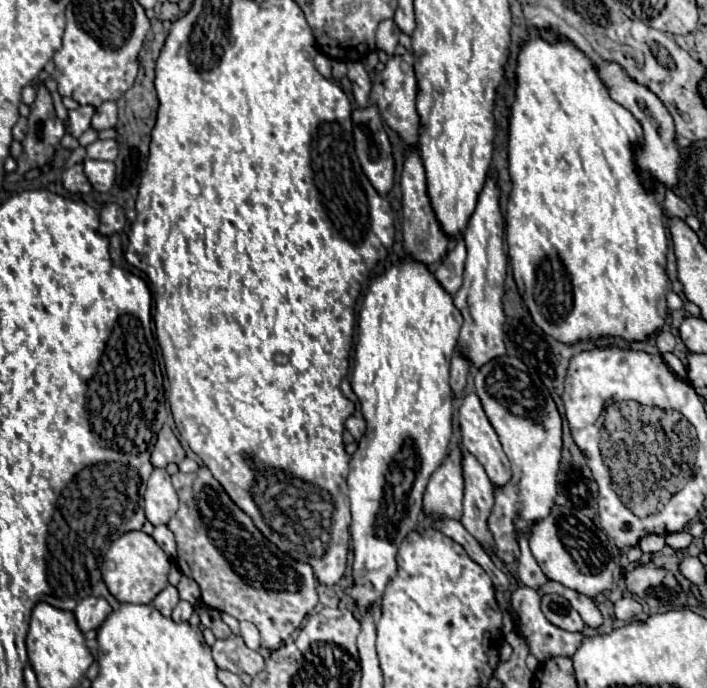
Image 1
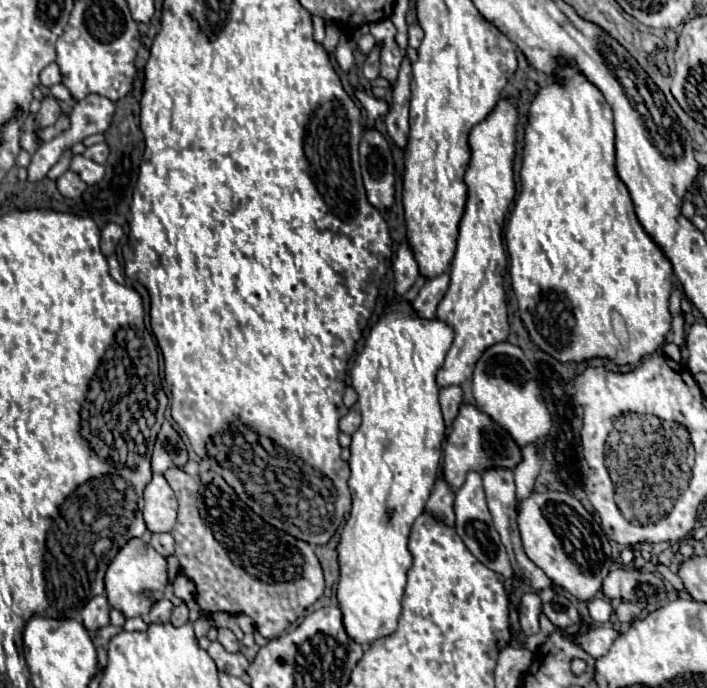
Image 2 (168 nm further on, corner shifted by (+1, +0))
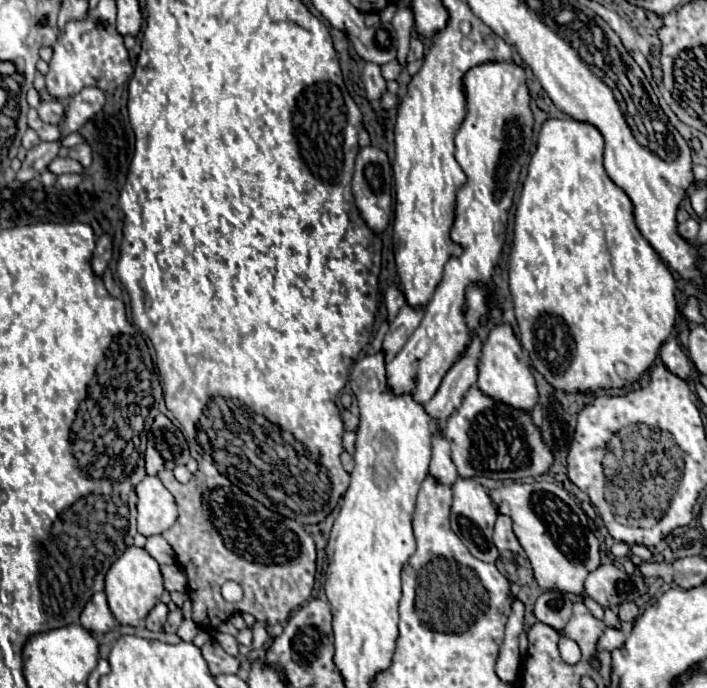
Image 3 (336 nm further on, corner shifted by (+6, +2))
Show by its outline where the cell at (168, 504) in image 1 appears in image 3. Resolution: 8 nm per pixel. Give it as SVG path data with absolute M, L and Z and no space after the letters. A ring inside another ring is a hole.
M145 477L137 485L137 529L141 535L159 535L177 519L177 503L159 477Z

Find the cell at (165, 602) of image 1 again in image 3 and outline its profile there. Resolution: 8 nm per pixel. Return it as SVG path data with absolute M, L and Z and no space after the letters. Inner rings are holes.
M157 603L157 605L149 611L149 615L147 615L147 619L145 619L145 627L147 627L149 631L159 633L159 631L163 629L163 625L165 625L165 619L167 619L167 605L165 605L165 603Z

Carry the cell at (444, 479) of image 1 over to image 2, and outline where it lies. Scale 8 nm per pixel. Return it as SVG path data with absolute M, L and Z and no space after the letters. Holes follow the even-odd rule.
M464 403L444 447L444 477L452 489L458 489L468 471L482 473L484 469L514 469L520 463L520 457L522 447L508 437L506 429L500 429L500 425L496 425L496 421L492 421L480 407Z

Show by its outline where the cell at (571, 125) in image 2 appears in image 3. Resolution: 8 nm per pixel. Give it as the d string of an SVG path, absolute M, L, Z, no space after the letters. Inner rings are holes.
M549 117L543 121L539 135L537 135L537 149L531 155L529 167L527 167L527 177L523 181L523 191L521 199L515 209L515 227L513 227L513 245L511 245L511 255L509 255L509 289L513 295L513 305L515 305L515 317L519 323L519 333L521 333L521 345L529 353L531 363L543 377L553 385L563 391L597 391L597 389L607 389L607 387L623 387L641 377L641 373L655 361L659 347L663 341L671 335L675 327L675 317L677 317L677 303L675 303L675 279L667 265L659 259L659 255L653 251L653 247L645 241L645 237L639 233L635 221L633 221L633 205L631 199L625 195L623 189L619 189L609 175L603 169L603 135L597 127L585 121L577 121L571 117L565 119L555 119Z

